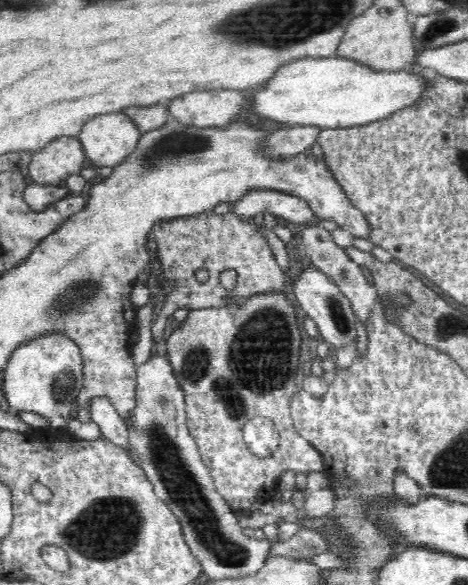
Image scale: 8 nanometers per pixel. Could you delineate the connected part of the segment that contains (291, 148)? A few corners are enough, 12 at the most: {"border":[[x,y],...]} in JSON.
{"border":[[280,126],[268,138],[268,153],[290,158],[317,141],[323,128]]}

